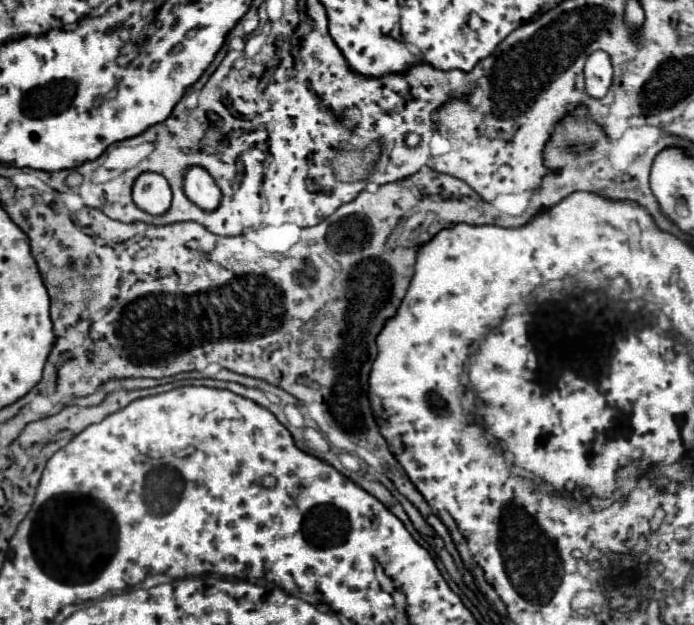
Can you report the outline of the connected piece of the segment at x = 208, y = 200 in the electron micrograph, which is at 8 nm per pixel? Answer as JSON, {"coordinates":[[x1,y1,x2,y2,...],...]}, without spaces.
{"coordinates":[[193,166,185,172,185,194,205,212,213,212,221,204,221,188,211,174,199,166]]}

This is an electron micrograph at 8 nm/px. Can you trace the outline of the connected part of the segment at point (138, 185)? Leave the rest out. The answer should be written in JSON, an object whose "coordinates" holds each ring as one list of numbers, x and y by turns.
{"coordinates":[[145,172,135,180,133,200,141,210,153,216,163,216,163,212,171,208,171,186,163,176,155,172]]}

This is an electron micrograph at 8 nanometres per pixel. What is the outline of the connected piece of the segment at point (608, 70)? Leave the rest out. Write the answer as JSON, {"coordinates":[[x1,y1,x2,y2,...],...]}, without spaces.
{"coordinates":[[593,52,585,62,585,92,591,98,603,98,611,86,613,66,607,52]]}

